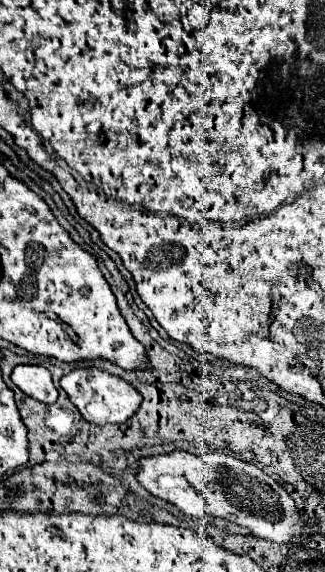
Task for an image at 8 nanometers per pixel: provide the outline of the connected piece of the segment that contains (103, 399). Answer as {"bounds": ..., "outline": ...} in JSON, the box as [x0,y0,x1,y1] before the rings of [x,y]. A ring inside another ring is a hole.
{"bounds":[61,367,141,425],"outline":[[[95,367],[69,371],[61,379],[61,387],[69,395],[71,403],[79,409],[81,417],[87,423],[95,423],[95,425],[107,425],[107,423],[117,423],[119,425],[119,423],[125,423],[127,419],[133,417],[133,413],[139,409],[139,403],[141,403],[141,395],[137,393],[137,389],[131,383],[127,383],[127,381],[107,373],[107,371],[95,369]]]}

